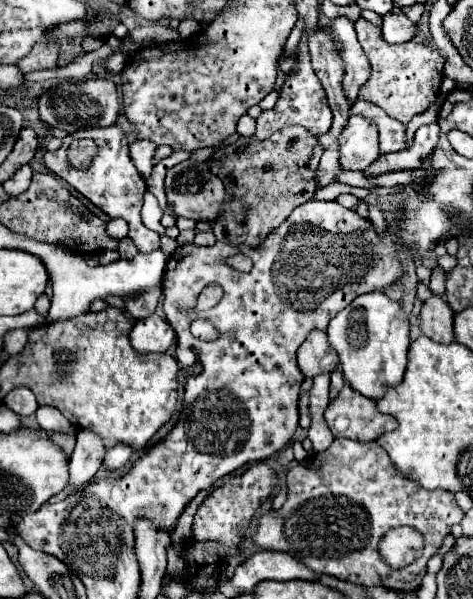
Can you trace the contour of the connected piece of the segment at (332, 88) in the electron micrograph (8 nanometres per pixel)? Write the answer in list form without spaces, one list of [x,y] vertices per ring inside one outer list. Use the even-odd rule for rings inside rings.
[[[318,29],[310,37],[310,55],[312,55],[312,67],[320,79],[320,83],[326,89],[328,105],[334,113],[334,123],[326,135],[322,135],[318,141],[322,141],[324,149],[338,149],[338,135],[342,133],[344,125],[348,123],[348,107],[350,101],[342,93],[342,59],[338,55],[336,45],[332,43],[330,35],[324,29]]]

